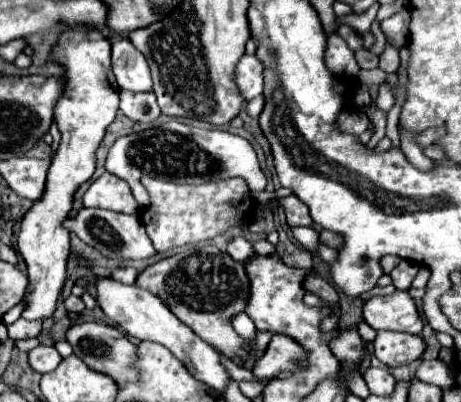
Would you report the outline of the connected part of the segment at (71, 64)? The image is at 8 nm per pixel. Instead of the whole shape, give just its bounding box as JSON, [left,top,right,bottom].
[16,27,118,321]

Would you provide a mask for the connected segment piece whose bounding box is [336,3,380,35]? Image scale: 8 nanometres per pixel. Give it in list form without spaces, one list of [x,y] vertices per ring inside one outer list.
[[[374,3],[374,5],[372,5],[370,9],[366,9],[364,13],[337,17],[336,25],[339,26],[345,24],[353,29],[356,29],[356,31],[360,31],[360,33],[364,33],[364,35],[368,35],[370,25],[372,25],[372,21],[374,21],[374,15],[376,15],[378,7],[380,7],[380,3]]]

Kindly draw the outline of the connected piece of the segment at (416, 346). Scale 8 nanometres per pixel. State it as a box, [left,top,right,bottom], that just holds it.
[374,331,426,367]

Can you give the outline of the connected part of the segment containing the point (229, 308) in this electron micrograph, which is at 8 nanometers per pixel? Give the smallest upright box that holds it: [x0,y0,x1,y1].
[136,245,272,371]

